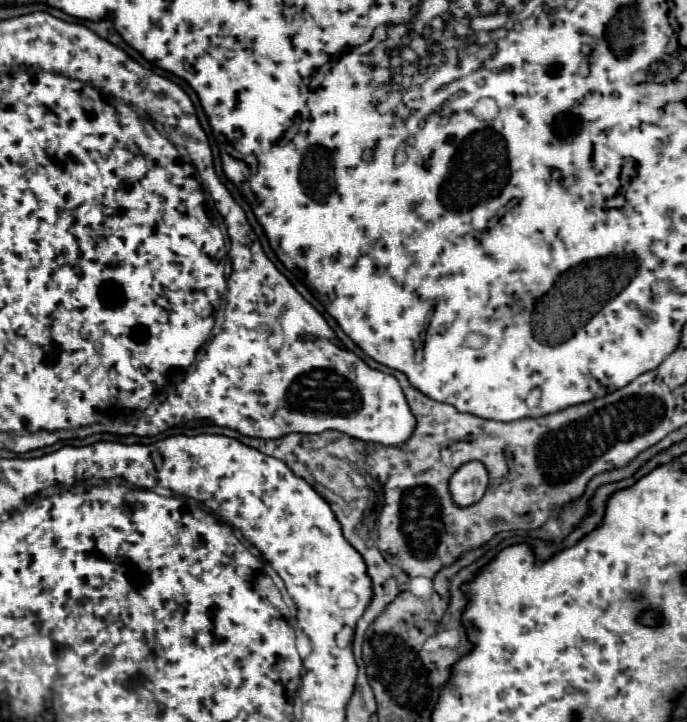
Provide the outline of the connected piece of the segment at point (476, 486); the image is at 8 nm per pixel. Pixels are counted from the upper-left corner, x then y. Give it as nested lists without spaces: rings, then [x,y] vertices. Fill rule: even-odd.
[[[480,462],[460,466],[450,478],[450,496],[456,506],[466,508],[476,504],[488,486],[488,472]]]

